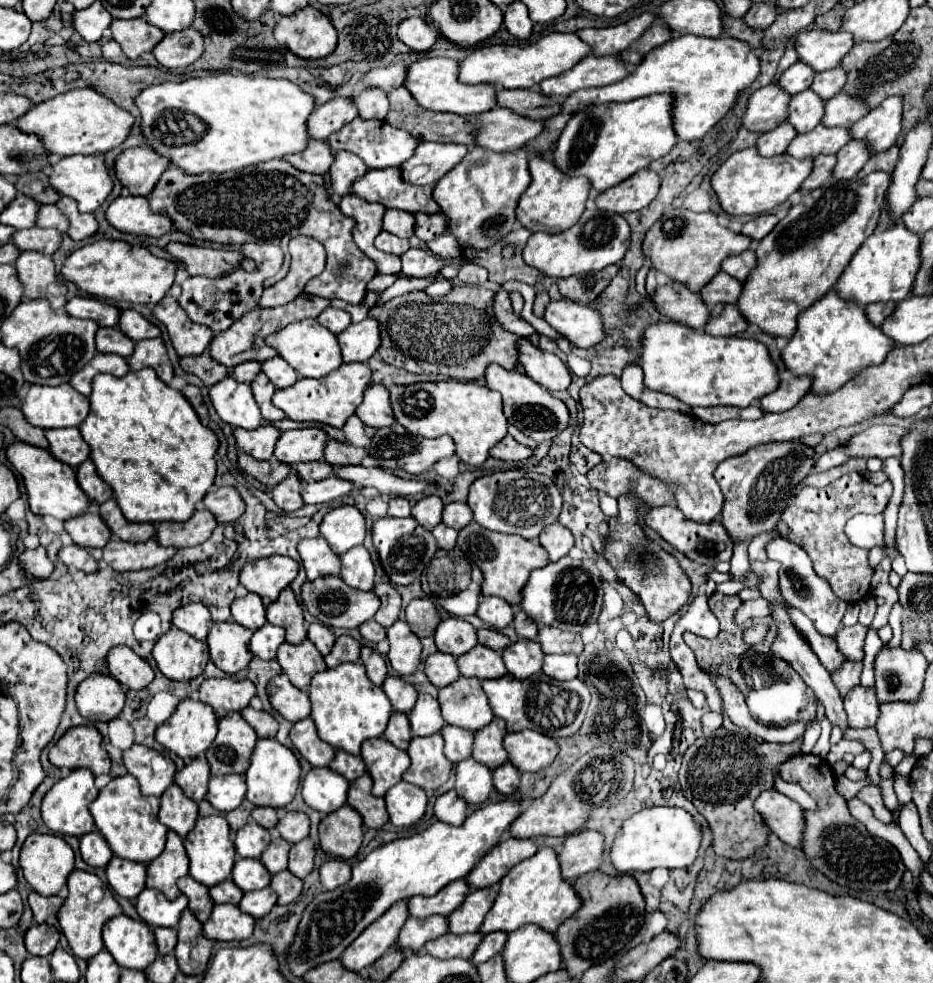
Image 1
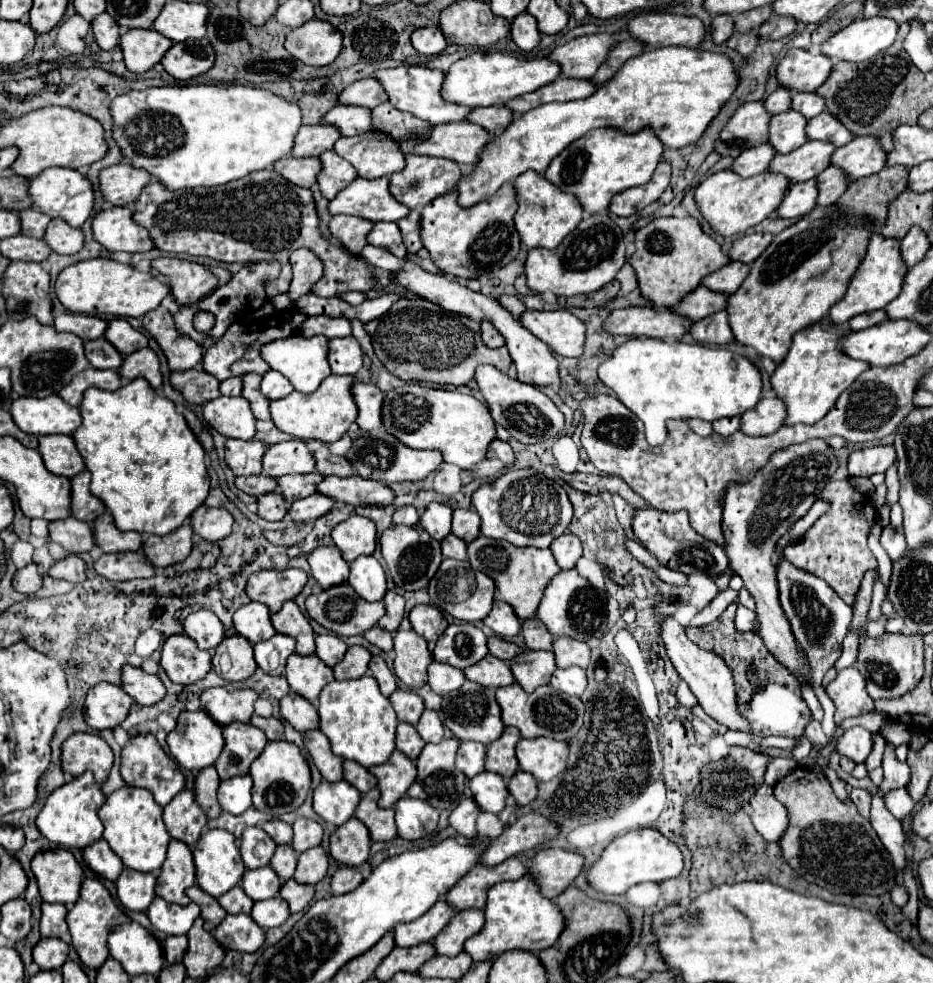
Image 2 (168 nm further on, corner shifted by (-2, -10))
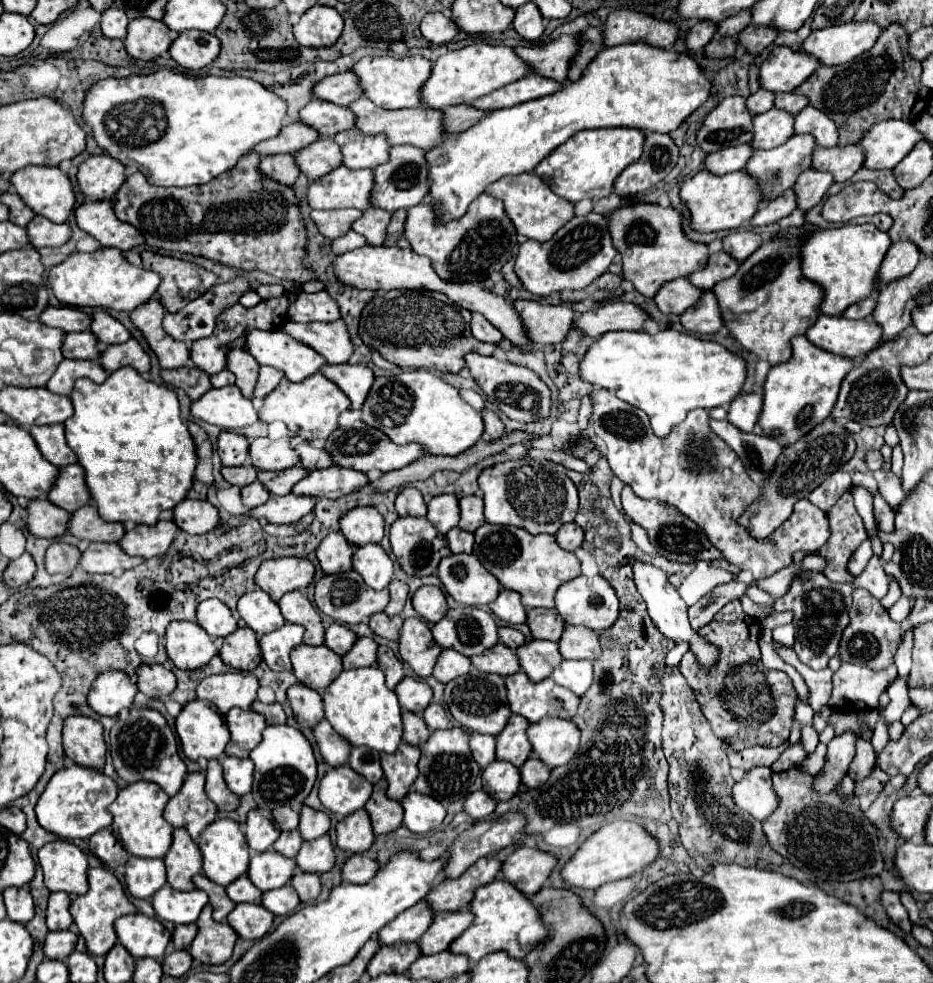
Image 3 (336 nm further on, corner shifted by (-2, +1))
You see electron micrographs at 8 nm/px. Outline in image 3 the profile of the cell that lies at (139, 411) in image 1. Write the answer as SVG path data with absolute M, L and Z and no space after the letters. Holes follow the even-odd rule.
M121 367L121 371L113 371L101 385L91 379L77 379L71 401L75 413L65 421L67 443L85 467L85 481L91 499L105 521L153 525L159 521L163 511L173 509L177 503L187 499L187 491L193 487L197 449L185 423L181 421L175 391L165 385L145 381L137 375L137 371L133 371L133 367Z

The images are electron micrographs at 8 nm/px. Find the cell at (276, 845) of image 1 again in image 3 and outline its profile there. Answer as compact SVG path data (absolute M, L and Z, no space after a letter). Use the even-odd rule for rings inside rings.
M293 829L293 831L281 831L281 835L279 835L279 839L275 841L273 849L275 849L277 853L289 857L289 859L295 859L297 851L301 849L301 843L303 843L303 839L301 839L301 835L299 835L297 829Z

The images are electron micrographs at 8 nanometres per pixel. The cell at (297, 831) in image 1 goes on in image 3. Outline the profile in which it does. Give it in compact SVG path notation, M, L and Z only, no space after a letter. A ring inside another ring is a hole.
M303 805L301 809L301 821L299 821L299 833L305 841L317 839L329 831L329 815L325 811L311 809Z

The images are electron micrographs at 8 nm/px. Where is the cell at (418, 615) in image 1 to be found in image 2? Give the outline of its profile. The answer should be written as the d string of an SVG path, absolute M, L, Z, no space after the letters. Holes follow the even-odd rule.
M419 604L409 612L409 620L413 624L413 630L423 636L427 642L437 642L437 638L443 634L443 630L449 626L441 610L437 610L431 604Z

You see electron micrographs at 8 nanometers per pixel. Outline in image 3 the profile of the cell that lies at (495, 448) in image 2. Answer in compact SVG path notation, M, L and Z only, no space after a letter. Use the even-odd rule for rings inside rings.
M483 409L481 415L483 415L483 421L485 421L483 441L497 441L497 439L501 439L505 435L505 425L501 423L501 419L491 409Z

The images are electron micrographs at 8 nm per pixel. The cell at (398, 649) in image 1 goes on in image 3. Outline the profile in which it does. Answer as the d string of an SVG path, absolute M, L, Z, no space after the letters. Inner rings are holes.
M405 619L399 635L399 655L417 677L429 677L441 647L433 641L431 629L423 619Z

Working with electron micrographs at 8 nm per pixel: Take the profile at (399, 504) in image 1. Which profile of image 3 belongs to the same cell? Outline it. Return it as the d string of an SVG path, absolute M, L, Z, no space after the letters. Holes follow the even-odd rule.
M407 487L407 489L403 489L403 491L397 493L395 507L397 507L399 515L425 517L425 513L427 513L427 505L425 505L423 495L417 489L413 489L413 487Z

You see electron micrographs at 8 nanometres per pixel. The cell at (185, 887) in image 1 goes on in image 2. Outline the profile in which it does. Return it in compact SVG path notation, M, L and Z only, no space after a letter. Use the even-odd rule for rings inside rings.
M191 886L191 888L187 890L187 896L189 896L195 904L201 906L201 918L205 920L205 930L213 932L213 930L223 922L223 918L227 916L227 912L219 906L217 898L209 896L209 894L203 892L199 886Z

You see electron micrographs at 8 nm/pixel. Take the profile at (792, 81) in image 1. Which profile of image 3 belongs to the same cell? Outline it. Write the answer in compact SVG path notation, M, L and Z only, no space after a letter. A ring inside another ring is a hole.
M759 89L757 93L753 93L753 95L749 95L749 99L747 99L747 109L751 111L751 113L763 113L763 111L769 111L771 107L773 107L773 99L775 99L775 95L771 93L771 91L765 91L765 89Z

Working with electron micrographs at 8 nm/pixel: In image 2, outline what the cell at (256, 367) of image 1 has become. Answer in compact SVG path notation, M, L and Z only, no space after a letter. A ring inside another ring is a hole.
M235 376L235 378L223 380L221 386L219 386L219 390L221 390L223 396L239 396L241 394L241 378Z

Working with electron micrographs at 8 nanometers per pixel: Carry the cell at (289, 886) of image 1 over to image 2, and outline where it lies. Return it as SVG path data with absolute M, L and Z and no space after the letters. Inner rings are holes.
M287 880L283 886L281 886L281 898L289 902L289 908L291 912L301 912L305 910L313 896L315 896L315 886L311 884L299 884L295 880Z

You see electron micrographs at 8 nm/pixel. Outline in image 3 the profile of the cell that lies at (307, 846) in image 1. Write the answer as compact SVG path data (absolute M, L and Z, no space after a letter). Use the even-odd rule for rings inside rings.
M323 835L313 841L303 841L303 847L297 855L297 867L309 873L327 873L335 865L335 851L329 835Z

